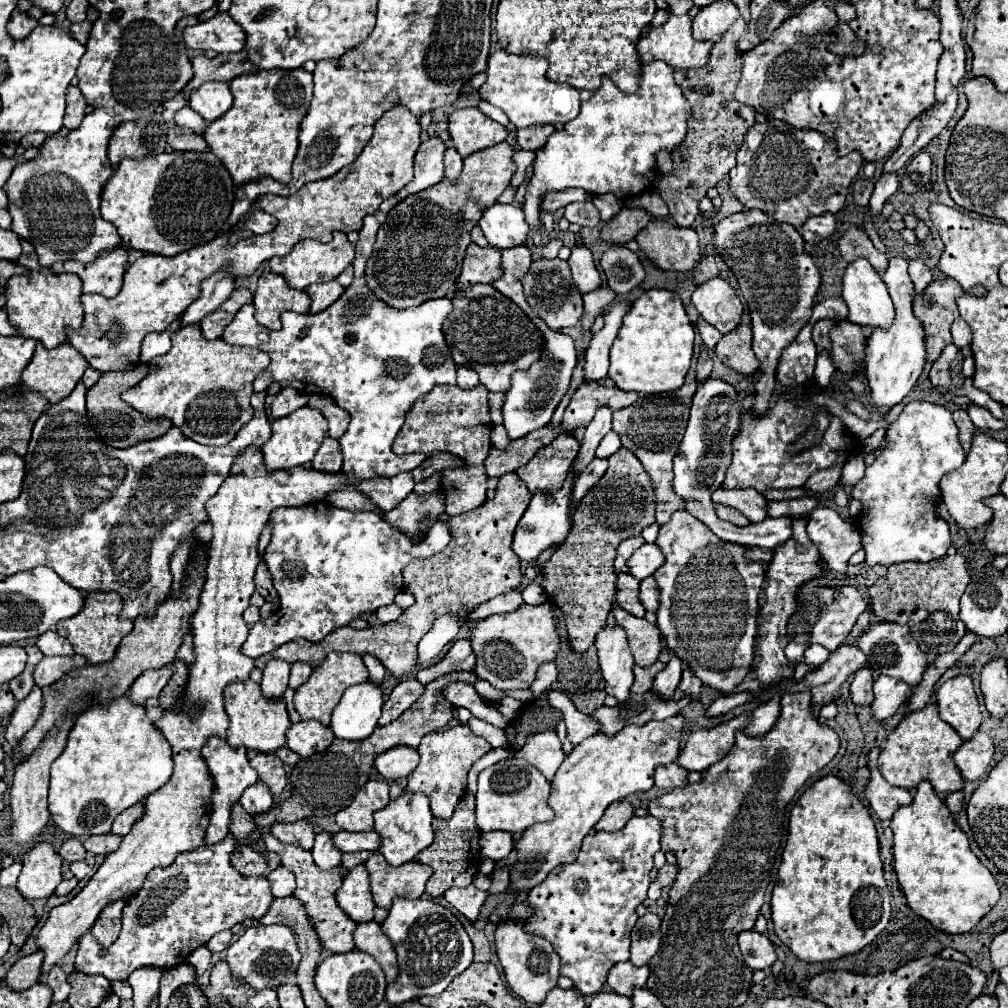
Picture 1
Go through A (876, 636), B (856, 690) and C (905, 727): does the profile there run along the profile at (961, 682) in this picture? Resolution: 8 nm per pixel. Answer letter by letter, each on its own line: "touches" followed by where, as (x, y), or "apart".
A: apart
B: apart
C: touches (948, 723)

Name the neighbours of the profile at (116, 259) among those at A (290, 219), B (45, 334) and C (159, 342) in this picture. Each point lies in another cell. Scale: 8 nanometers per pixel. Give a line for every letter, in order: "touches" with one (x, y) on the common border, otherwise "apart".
A: touches (117, 292)
B: touches (70, 272)
C: apart

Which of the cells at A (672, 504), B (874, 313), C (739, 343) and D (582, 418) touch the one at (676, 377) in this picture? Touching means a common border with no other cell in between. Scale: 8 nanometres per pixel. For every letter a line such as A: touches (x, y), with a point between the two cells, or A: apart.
A: touches (678, 387)
B: apart
C: apart
D: touches (629, 391)

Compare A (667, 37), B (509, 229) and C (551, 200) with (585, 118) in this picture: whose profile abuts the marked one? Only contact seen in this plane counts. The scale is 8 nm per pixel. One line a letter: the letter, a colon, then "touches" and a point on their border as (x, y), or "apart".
A: touches (665, 63)
B: touches (525, 220)
C: touches (564, 189)

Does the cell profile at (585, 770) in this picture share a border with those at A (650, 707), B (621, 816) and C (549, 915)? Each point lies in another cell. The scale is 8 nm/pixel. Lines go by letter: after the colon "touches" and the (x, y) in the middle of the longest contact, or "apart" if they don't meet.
A: touches (636, 724)
B: touches (605, 810)
C: touches (561, 864)

